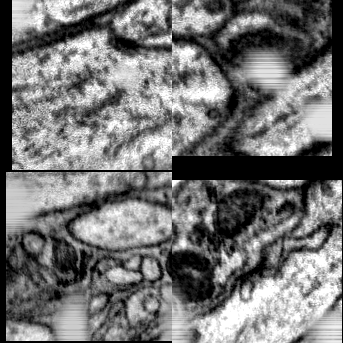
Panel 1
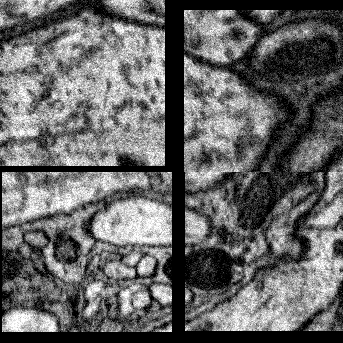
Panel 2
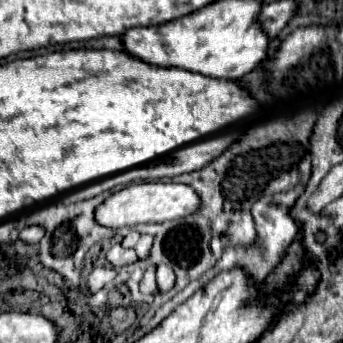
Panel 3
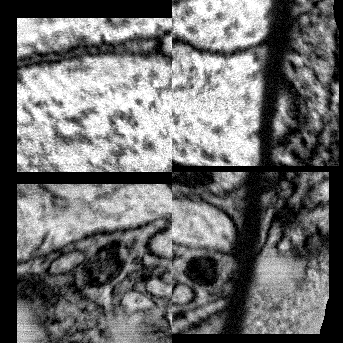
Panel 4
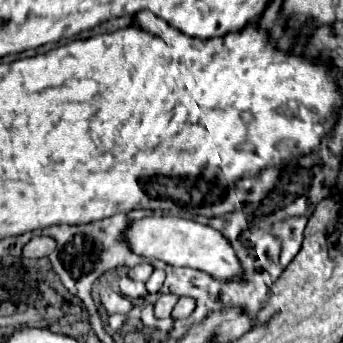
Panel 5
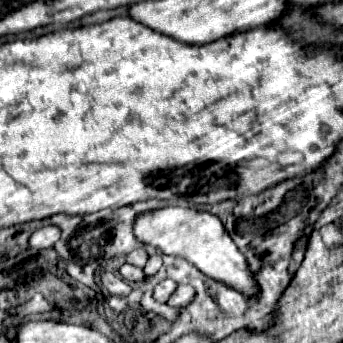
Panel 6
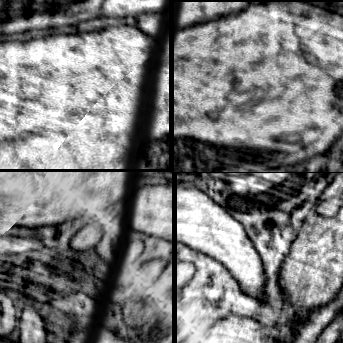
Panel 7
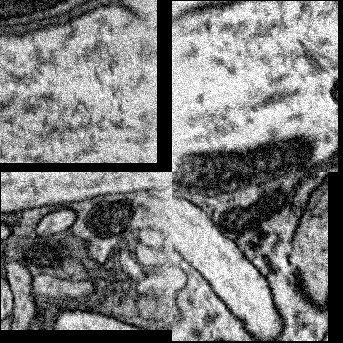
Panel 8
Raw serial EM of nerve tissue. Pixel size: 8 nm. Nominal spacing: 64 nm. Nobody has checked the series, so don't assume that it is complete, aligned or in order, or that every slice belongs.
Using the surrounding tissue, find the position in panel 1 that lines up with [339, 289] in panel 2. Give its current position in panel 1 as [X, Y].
[324, 310]

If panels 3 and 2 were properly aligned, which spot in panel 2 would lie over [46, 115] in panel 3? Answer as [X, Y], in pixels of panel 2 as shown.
[35, 93]

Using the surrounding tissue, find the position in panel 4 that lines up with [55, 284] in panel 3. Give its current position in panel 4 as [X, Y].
[81, 313]

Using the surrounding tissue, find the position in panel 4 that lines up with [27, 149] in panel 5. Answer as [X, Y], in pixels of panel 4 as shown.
[59, 164]

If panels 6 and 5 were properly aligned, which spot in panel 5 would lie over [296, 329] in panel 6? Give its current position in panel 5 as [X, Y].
[295, 314]

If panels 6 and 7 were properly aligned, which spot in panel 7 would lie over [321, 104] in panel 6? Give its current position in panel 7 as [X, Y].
[318, 84]

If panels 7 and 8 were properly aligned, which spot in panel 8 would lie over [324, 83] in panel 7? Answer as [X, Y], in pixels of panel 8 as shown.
[326, 83]

